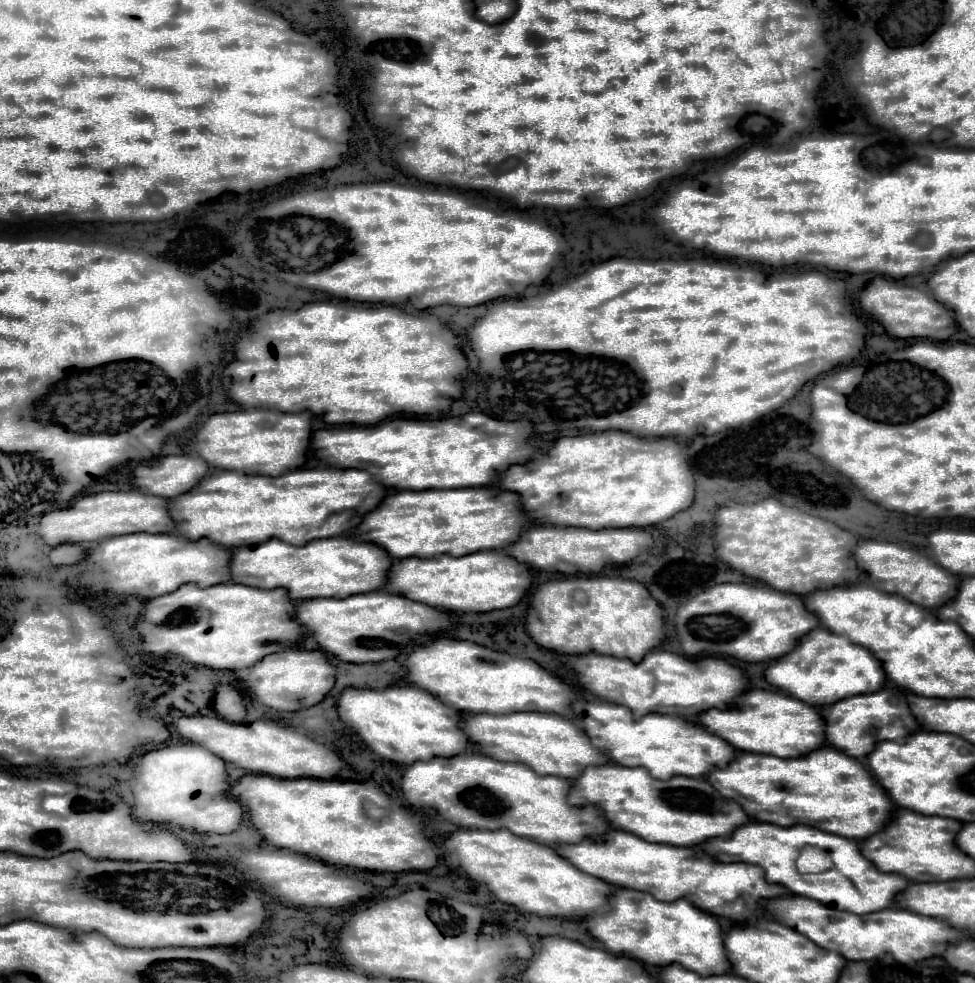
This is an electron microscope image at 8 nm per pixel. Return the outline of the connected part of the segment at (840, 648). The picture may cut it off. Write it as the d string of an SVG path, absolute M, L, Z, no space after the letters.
M822 626L802 636L794 650L774 660L764 676L772 686L810 706L830 706L840 698L872 694L886 682L886 674L870 650L864 650L864 646L856 646L854 642L848 642L848 638L832 634Z

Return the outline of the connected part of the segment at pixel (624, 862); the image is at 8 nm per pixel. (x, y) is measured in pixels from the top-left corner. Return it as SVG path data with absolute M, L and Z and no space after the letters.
M608 830L602 836L584 838L580 844L560 844L556 846L556 852L562 858L568 858L568 862L572 862L578 870L584 870L584 874L592 874L594 878L600 878L608 884L644 890L662 902L686 898L694 906L700 906L700 910L708 910L716 916L728 916L736 922L756 918L758 914L762 916L762 910L758 912L760 898L776 898L788 894L784 886L768 884L760 866L742 862L714 862L710 856L694 848L644 842L642 838L622 830Z

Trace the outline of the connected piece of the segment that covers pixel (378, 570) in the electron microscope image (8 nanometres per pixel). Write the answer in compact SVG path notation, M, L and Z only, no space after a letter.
M334 536L334 538L322 538L312 540L304 546L292 546L288 542L280 542L278 538L270 538L268 542L262 542L258 546L246 546L246 548L234 548L230 550L230 576L232 582L240 582L246 586L256 586L262 590L272 590L272 586L280 586L288 590L290 600L308 600L308 598L346 598L352 594L364 594L378 590L386 582L386 570L390 568L392 558L378 546L358 542L350 536Z

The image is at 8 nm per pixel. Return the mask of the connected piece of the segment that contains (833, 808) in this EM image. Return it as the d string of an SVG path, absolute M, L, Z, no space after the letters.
M822 746L798 758L738 752L728 766L712 768L708 782L730 800L736 800L756 822L778 826L806 824L844 838L862 840L884 828L894 806L888 794L856 758L832 746Z

